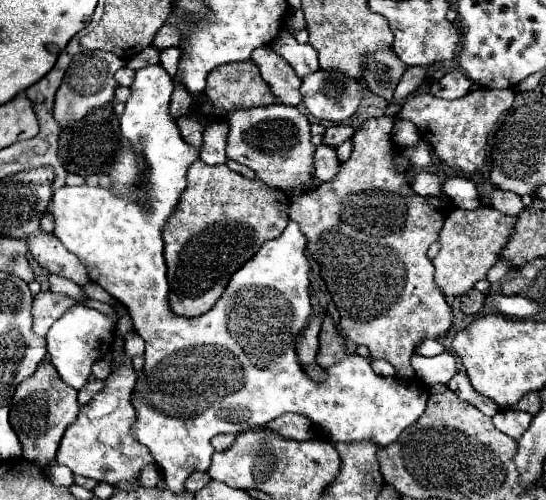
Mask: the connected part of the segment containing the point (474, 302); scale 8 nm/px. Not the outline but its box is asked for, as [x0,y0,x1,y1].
[461,290,485,314]

